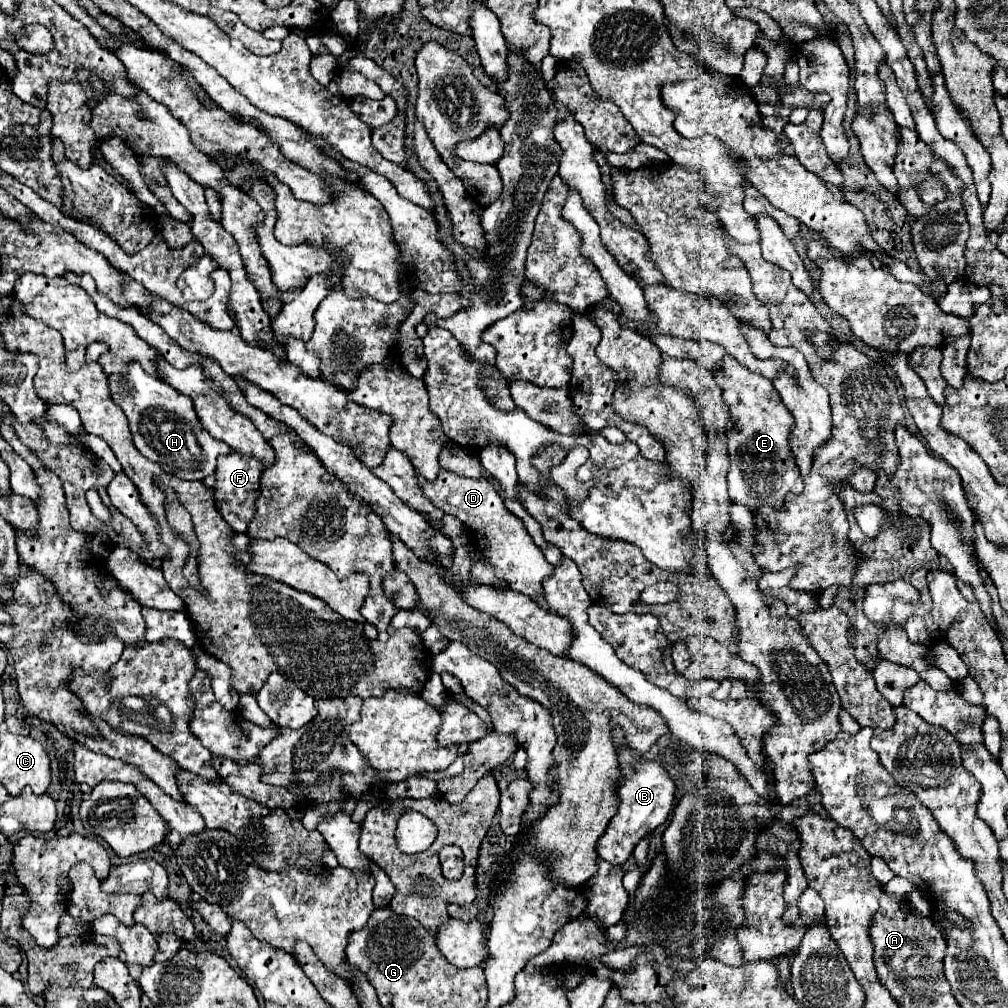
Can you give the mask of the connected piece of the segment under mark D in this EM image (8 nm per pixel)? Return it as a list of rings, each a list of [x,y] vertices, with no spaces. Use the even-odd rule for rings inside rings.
[[[440,468],[434,482],[426,480],[420,472],[416,472],[416,476],[422,492],[436,508],[462,518],[472,534],[476,534],[474,540],[478,548],[482,550],[482,554],[486,554],[486,558],[490,558],[490,562],[494,562],[494,566],[498,566],[498,570],[502,570],[502,574],[506,574],[506,582],[510,582],[510,588],[534,598],[542,606],[542,578],[550,574],[550,564],[546,562],[542,550],[534,544],[522,520],[508,512],[504,500],[492,486],[492,480],[486,476],[462,478],[456,472],[444,468]]]

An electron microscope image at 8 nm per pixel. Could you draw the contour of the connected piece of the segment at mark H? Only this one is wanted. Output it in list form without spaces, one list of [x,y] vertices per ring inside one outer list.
[[[130,362],[126,374],[110,374],[108,388],[110,398],[124,410],[130,422],[136,448],[148,460],[160,464],[164,472],[182,480],[204,480],[216,470],[216,458],[230,452],[230,446],[218,442],[202,428],[190,398],[178,394],[160,378],[146,374],[138,362]]]

